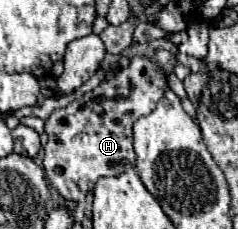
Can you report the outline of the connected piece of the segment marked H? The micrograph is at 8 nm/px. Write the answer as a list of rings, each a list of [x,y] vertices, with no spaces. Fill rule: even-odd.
[[[134,55],[132,63],[122,69],[112,81],[100,83],[94,91],[82,95],[82,101],[72,101],[64,109],[56,109],[48,121],[46,121],[46,135],[48,141],[44,145],[44,169],[50,185],[66,199],[72,203],[84,201],[86,193],[90,193],[100,177],[106,175],[120,175],[126,169],[130,169],[136,161],[134,149],[132,149],[132,125],[138,121],[142,115],[148,115],[160,97],[164,95],[164,71],[148,57]]]

